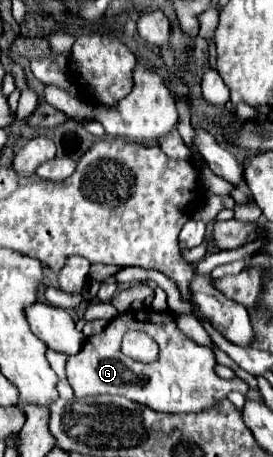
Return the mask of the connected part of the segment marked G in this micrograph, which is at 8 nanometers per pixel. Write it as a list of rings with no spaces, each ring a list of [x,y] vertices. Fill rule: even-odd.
[[[126,311],[116,315],[102,333],[92,335],[84,341],[82,351],[68,359],[68,383],[74,389],[76,397],[94,397],[94,395],[122,395],[130,401],[146,405],[154,411],[164,413],[198,413],[206,411],[212,405],[220,403],[232,391],[240,391],[246,396],[248,383],[242,379],[222,379],[216,375],[216,355],[196,345],[188,339],[176,325],[176,319],[170,311]],[[126,331],[144,331],[160,347],[160,357],[154,363],[134,361],[120,351],[120,343]]]

